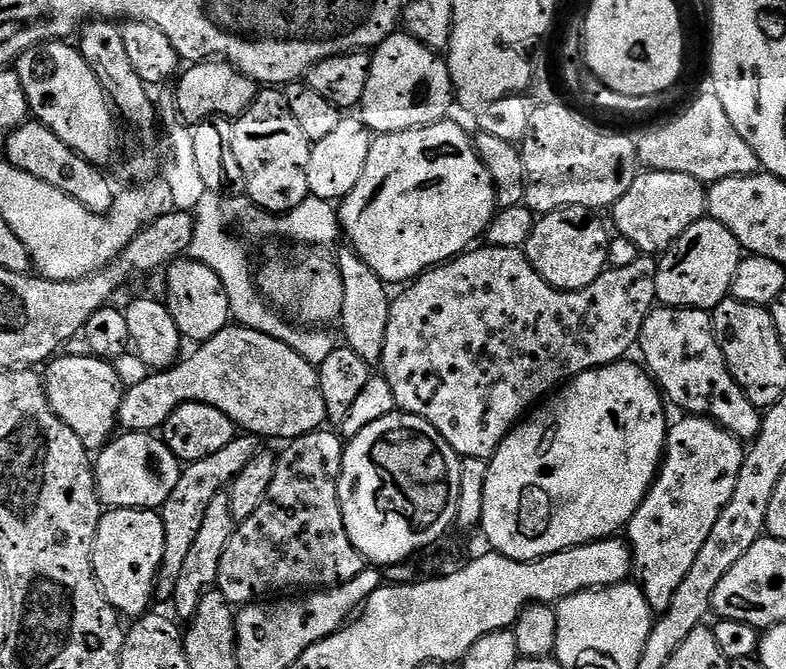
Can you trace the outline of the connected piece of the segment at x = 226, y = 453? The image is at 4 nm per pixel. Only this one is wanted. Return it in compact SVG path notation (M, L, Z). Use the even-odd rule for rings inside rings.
M237 434L230 442L230 446L210 454L210 458L193 460L181 471L178 486L174 486L174 494L166 498L160 517L166 530L166 550L162 554L162 566L156 575L157 601L171 601L174 586L178 586L178 574L182 574L182 565L194 546L194 538L198 538L198 530L202 526L202 517L206 514L206 506L214 502L216 496L221 495L232 483L232 477L242 471L251 460L261 451L262 444L255 436Z

